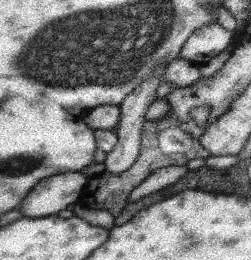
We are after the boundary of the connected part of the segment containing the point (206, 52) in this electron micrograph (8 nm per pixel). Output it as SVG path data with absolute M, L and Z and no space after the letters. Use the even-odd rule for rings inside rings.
M218 23L203 26L187 38L186 44L181 48L179 57L198 65L205 64L233 43L234 37L234 31L227 31Z

